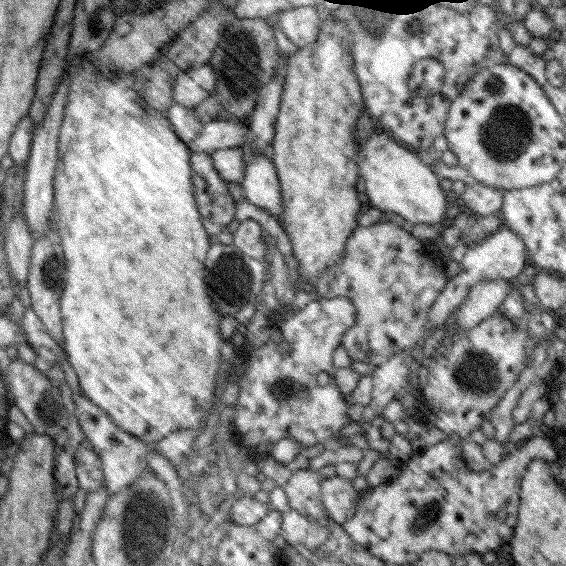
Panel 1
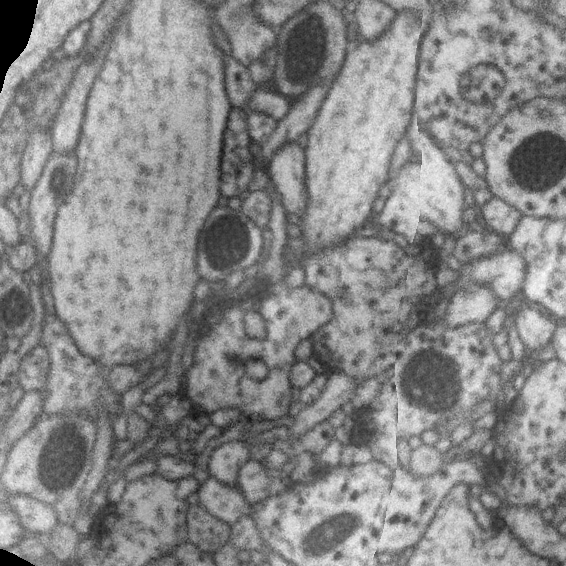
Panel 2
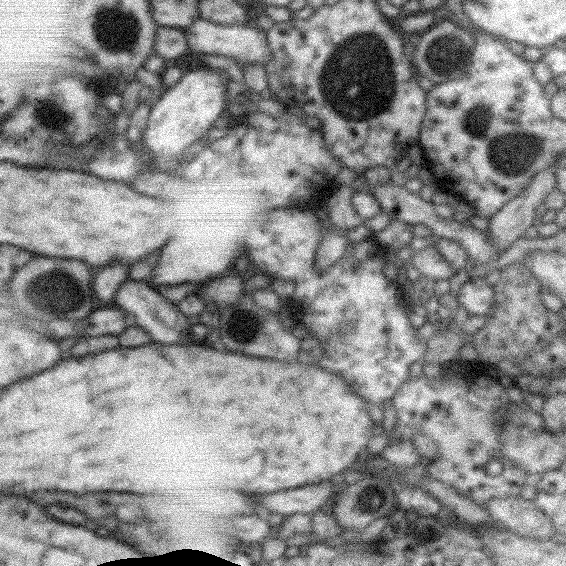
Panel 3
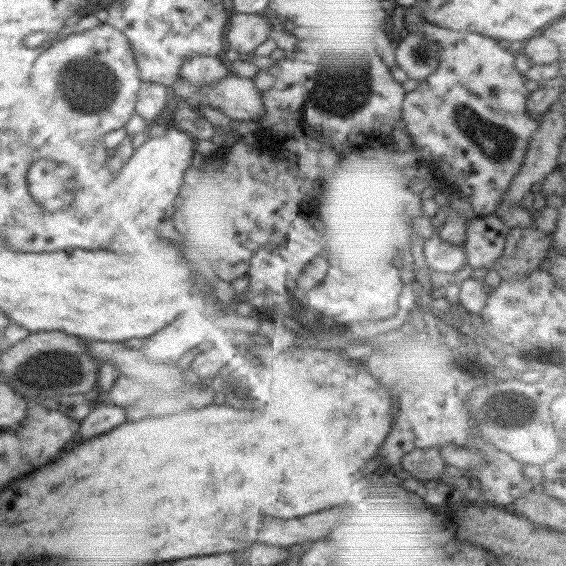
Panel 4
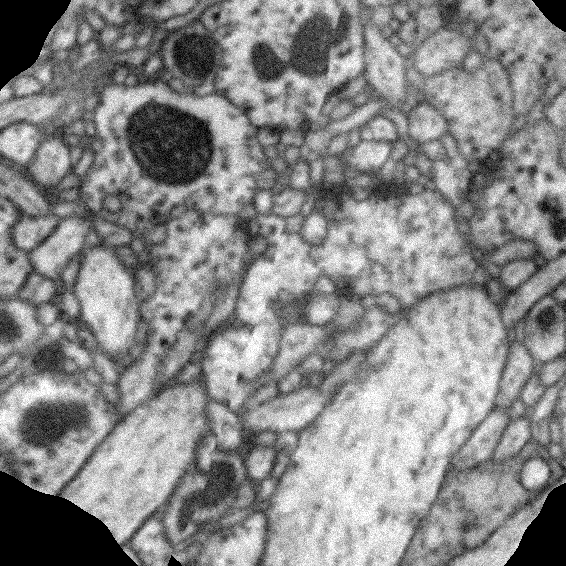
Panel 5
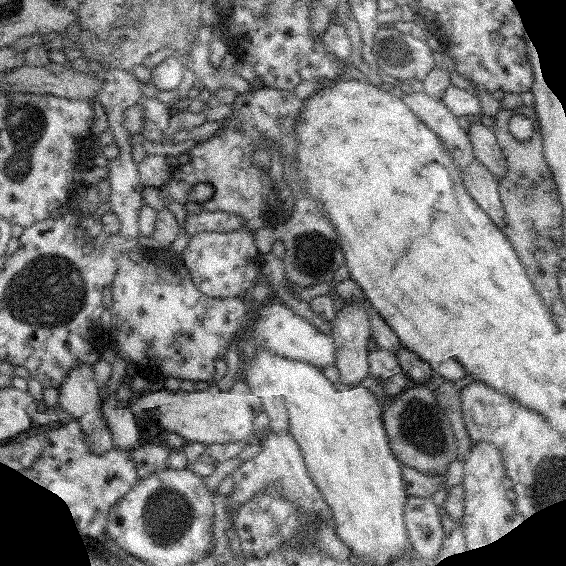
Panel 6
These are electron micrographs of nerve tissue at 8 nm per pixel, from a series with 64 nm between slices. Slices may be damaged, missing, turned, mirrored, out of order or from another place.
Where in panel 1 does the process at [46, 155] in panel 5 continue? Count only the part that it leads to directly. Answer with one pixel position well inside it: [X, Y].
[553, 293]

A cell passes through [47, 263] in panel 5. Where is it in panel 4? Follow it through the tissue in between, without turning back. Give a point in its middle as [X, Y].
[236, 97]

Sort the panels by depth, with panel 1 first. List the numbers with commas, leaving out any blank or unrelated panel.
1, 2, 4, 6, 3, 5

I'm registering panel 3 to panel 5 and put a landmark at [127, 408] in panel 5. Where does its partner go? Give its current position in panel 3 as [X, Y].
[110, 176]

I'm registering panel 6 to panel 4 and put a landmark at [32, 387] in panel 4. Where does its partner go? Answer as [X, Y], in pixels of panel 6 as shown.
[450, 441]

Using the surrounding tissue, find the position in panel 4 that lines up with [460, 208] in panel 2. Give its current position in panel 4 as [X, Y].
[159, 144]

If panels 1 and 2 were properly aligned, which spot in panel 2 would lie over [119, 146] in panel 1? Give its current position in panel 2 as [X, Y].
[166, 80]

